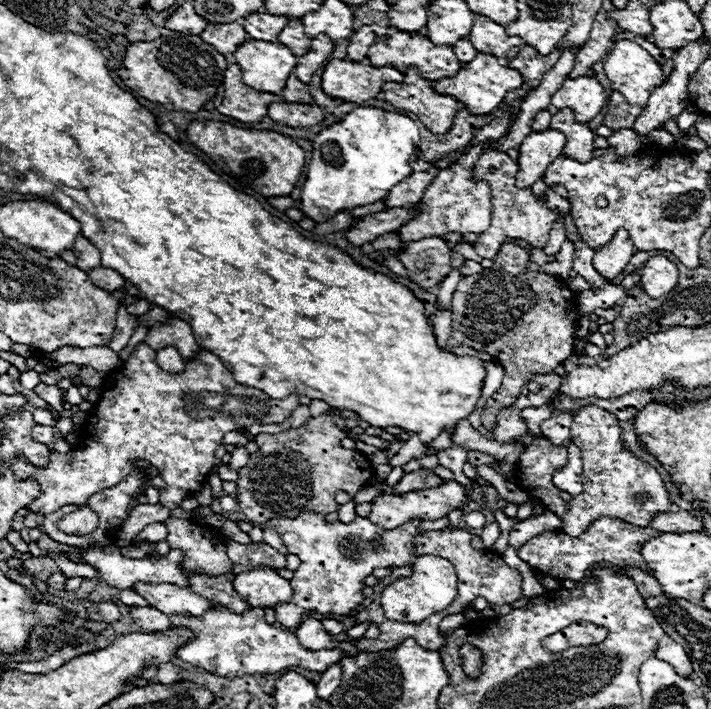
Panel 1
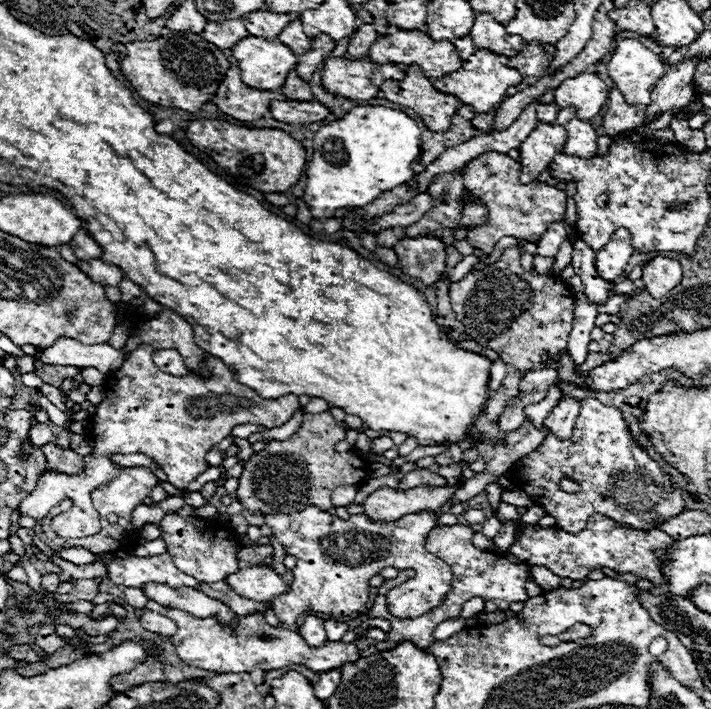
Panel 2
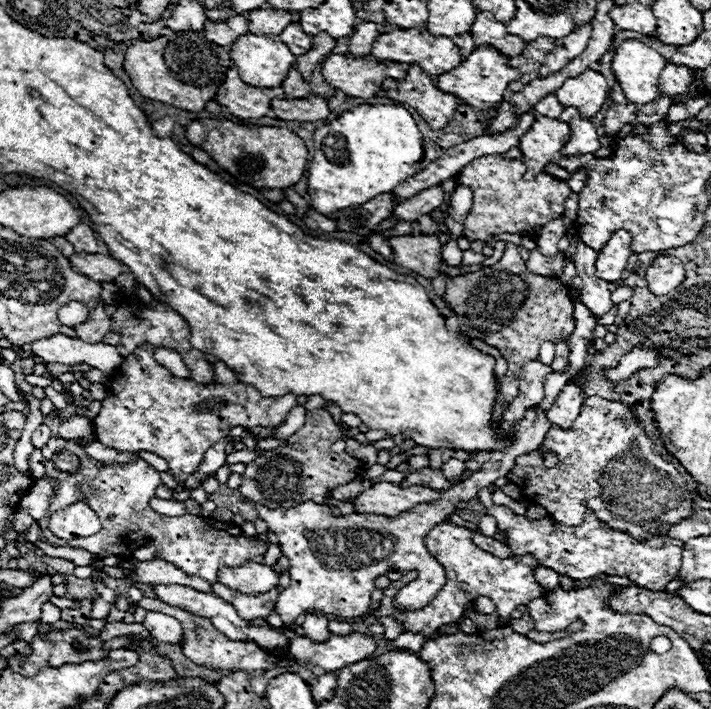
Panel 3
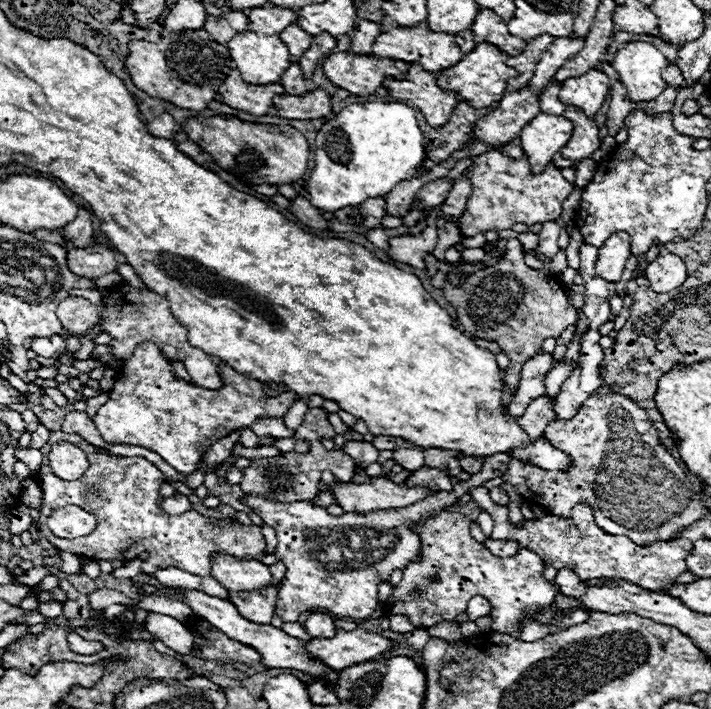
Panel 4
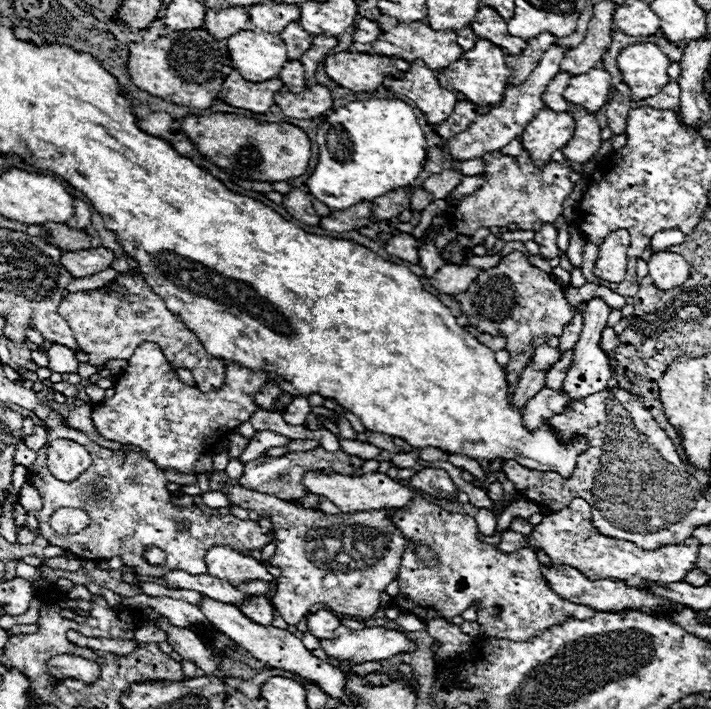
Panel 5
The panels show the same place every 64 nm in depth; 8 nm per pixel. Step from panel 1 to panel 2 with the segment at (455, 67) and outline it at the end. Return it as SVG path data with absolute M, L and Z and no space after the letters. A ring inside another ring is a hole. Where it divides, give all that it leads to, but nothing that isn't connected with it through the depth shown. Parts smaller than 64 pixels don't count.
M398 30L394 34L378 36L378 40L370 46L370 54L368 56L376 64L386 64L386 62L394 62L394 64L418 64L420 70L424 72L424 76L428 76L432 80L456 72L456 68L460 68L460 64L462 64L462 58L458 56L458 50L456 50L454 44L450 44L448 40L432 40L422 30L414 30L414 32Z

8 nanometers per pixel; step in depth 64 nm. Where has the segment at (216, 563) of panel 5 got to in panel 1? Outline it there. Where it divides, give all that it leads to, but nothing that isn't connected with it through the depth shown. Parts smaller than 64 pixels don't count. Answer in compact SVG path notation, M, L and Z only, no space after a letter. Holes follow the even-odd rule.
M254 568L242 574L236 574L234 590L252 606L274 608L278 602L284 602L292 596L290 582L278 576L272 568Z

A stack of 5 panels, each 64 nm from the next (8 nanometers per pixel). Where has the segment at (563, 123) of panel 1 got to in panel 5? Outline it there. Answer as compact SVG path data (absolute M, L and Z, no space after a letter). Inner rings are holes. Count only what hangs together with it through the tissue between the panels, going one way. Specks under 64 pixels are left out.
M572 106L572 116L576 116L576 136L562 148L566 160L584 164L588 162L602 146L600 126L584 106Z

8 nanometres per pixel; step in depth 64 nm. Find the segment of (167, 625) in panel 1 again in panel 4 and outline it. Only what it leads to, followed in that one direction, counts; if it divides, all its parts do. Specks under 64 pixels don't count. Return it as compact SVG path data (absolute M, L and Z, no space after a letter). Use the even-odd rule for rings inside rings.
M150 612L144 626L148 628L150 634L154 634L158 640L162 640L174 652L178 652L178 654L190 654L190 656L196 654L194 636L190 634L190 630L184 624L180 624L172 616Z

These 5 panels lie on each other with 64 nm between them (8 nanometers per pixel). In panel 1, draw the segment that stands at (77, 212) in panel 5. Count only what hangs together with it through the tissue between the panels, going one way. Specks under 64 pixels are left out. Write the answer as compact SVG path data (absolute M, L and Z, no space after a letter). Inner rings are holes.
M82 234L76 236L76 242L74 242L72 250L74 250L76 258L78 258L78 262L76 262L78 268L88 270L88 268L92 268L92 264L100 264L98 248L90 240L86 240Z

